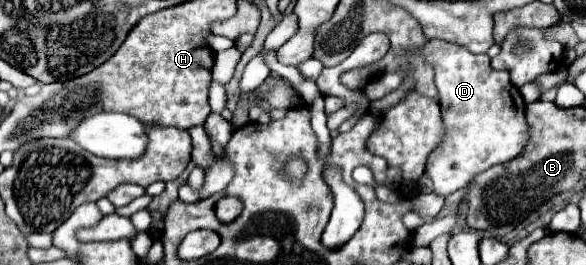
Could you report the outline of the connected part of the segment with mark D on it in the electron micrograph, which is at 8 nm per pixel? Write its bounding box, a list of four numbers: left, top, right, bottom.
[422,39,530,197]

